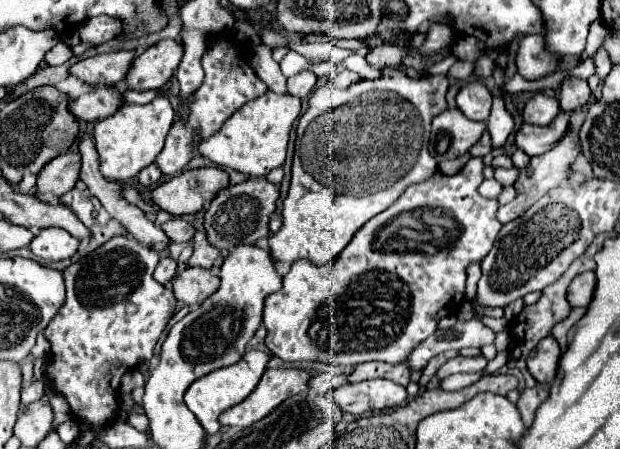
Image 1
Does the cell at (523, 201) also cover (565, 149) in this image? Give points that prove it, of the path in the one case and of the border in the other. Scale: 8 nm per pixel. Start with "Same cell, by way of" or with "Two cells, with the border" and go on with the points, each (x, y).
Same cell, by way of (537, 195)

